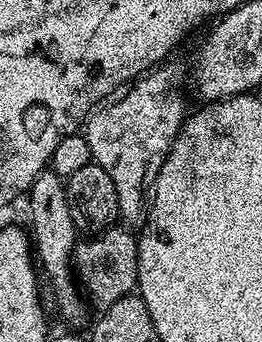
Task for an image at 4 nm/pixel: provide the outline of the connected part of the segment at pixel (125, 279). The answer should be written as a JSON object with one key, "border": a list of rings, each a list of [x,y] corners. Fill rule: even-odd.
{"border":[[[112,228],[76,241],[73,270],[81,283],[82,293],[89,299],[92,307],[93,305],[99,306],[98,308],[109,307],[117,300],[121,300],[121,296],[130,294],[136,289],[139,280],[137,276],[139,243],[130,229],[119,229]]]}

